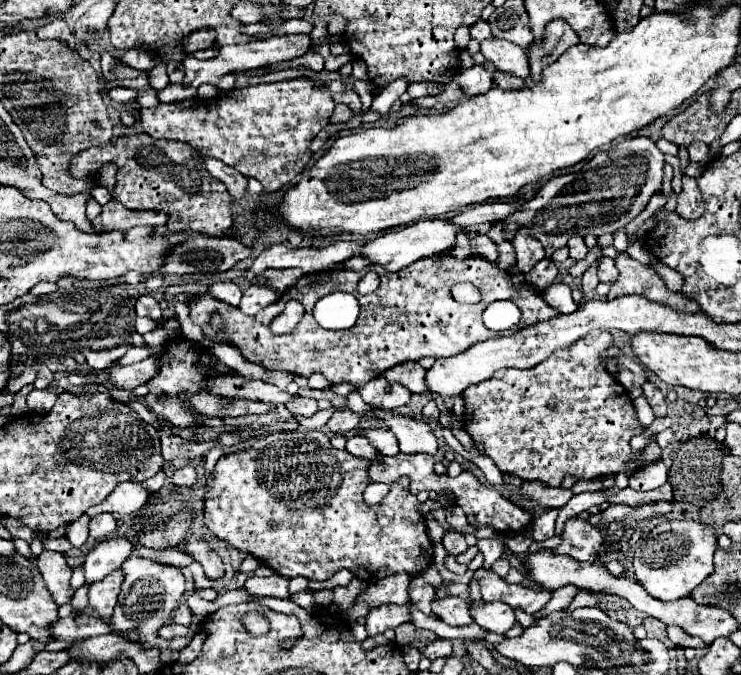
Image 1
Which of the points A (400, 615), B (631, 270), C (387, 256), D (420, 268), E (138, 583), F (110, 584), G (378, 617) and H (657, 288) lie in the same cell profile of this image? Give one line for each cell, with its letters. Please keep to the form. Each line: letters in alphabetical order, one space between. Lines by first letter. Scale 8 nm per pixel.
A G
B H
C
D
E
F

